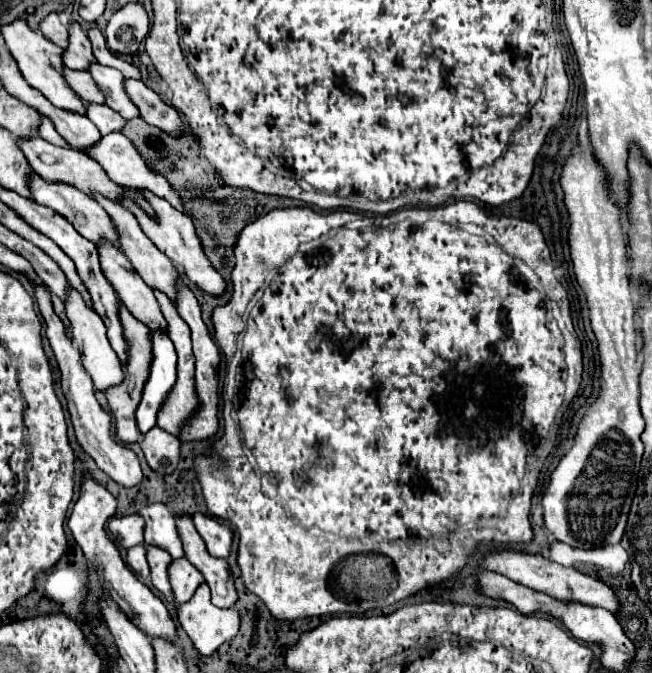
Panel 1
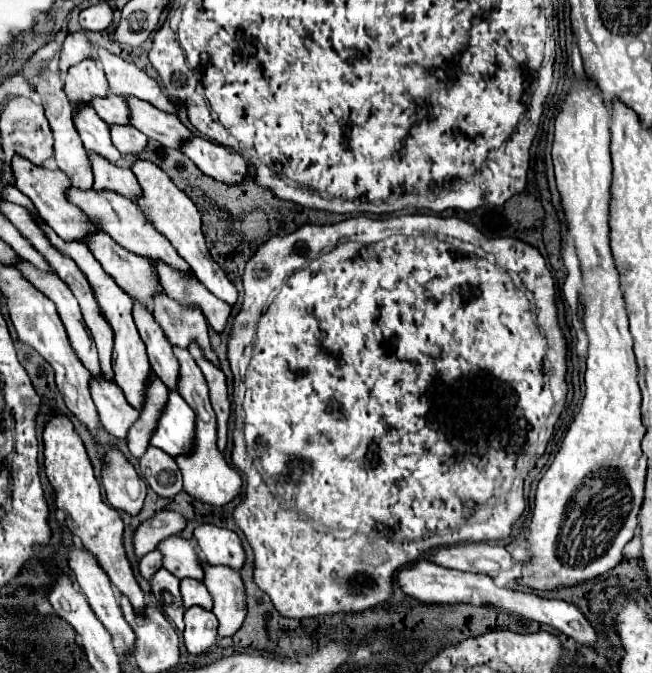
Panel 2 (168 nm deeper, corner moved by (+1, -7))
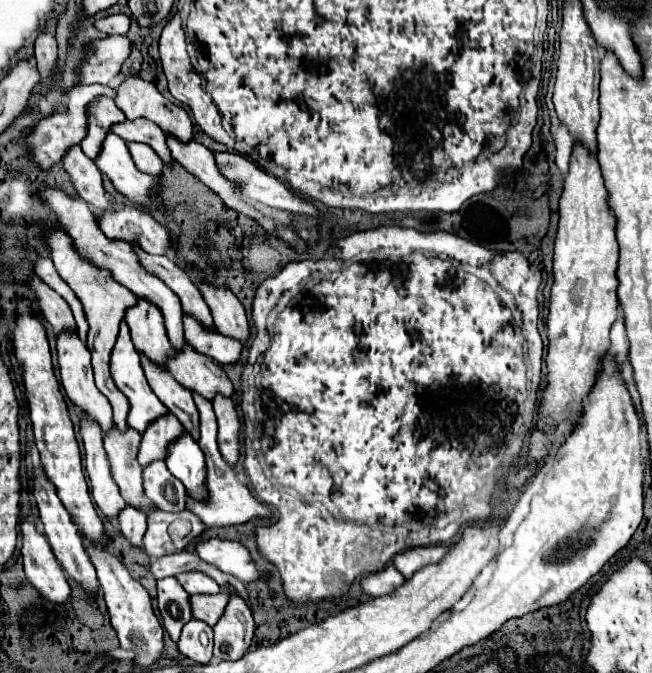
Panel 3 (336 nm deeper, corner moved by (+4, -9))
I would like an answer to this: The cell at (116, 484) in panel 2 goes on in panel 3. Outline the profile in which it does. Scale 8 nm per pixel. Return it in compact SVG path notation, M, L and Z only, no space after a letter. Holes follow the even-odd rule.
M126 507L118 517L118 523L120 523L120 533L128 539L128 543L134 547L142 547L142 537L148 529L146 515L138 515L134 507Z

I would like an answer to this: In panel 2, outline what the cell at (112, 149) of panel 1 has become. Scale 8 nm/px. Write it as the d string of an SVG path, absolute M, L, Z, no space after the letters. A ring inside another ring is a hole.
M133 157L131 163L131 171L135 173L139 185L141 185L141 195L135 199L139 209L145 213L145 217L151 221L151 225L163 233L171 245L177 249L177 253L189 263L189 267L193 269L193 273L199 277L199 281L217 297L225 299L229 305L235 305L237 301L237 289L235 285L227 279L227 275L223 273L223 269L211 259L207 245L205 245L205 237L201 231L201 215L197 211L197 207L193 205L193 201L175 187L175 183L169 179L167 173L163 173L155 163Z

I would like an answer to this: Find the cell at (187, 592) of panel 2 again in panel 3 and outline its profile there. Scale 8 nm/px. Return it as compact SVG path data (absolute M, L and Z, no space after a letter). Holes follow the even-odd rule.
M218 593L218 595L192 595L192 615L210 627L218 623L218 619L224 615L224 609L228 605L228 595Z

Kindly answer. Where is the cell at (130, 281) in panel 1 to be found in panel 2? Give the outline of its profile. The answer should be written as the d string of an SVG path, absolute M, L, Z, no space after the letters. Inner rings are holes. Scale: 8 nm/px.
M133 299L133 319L147 347L151 369L157 369L157 375L167 383L167 387L175 385L177 383L177 359L171 351L171 343L165 331L161 329L153 313L137 299Z

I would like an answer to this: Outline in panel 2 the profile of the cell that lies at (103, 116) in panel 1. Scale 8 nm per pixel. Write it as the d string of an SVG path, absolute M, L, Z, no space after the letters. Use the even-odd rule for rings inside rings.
M109 125L111 141L123 155L137 155L145 145L147 137L129 125Z

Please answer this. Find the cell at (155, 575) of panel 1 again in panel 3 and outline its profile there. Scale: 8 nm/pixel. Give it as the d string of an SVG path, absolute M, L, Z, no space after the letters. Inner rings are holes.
M174 577L158 581L158 609L162 615L164 629L172 641L178 641L182 627L192 619L190 595Z

